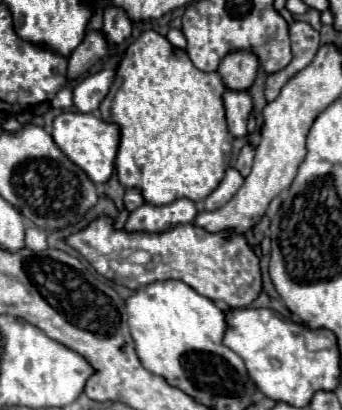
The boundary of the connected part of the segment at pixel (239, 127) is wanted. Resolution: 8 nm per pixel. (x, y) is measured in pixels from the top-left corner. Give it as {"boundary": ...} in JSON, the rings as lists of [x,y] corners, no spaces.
{"boundary":[[[225,89],[223,105],[225,105],[227,125],[229,125],[231,135],[233,137],[245,137],[247,135],[247,117],[249,117],[251,107],[253,107],[249,91]]]}

